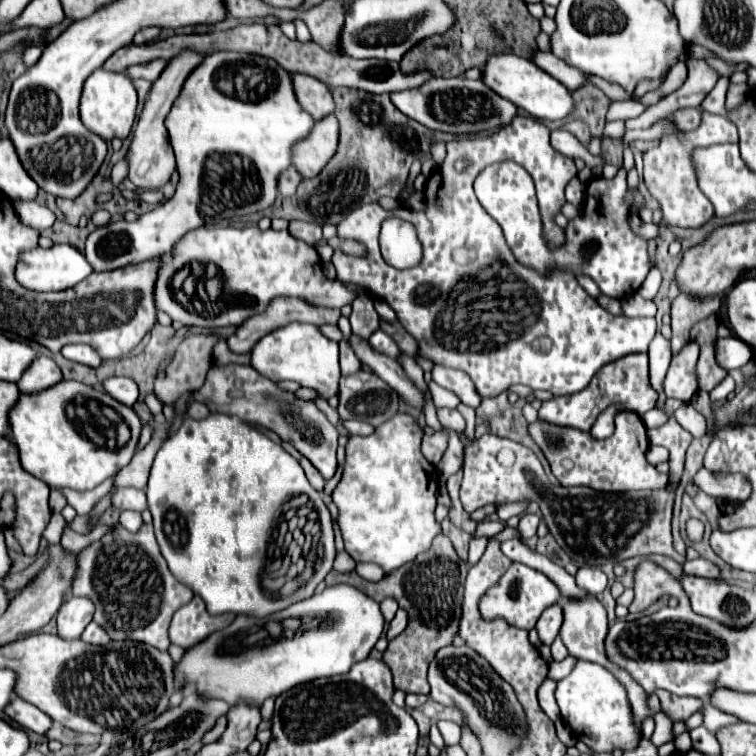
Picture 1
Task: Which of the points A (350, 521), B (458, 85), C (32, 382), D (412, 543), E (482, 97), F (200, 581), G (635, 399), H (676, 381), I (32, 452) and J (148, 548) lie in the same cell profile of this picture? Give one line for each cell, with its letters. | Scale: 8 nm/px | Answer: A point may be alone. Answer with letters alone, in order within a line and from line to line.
A D
B E
C
F
G
H
I
J

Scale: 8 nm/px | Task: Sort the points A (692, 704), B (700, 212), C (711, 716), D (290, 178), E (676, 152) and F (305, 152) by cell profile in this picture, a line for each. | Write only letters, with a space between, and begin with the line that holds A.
A
B E
C
D
F

